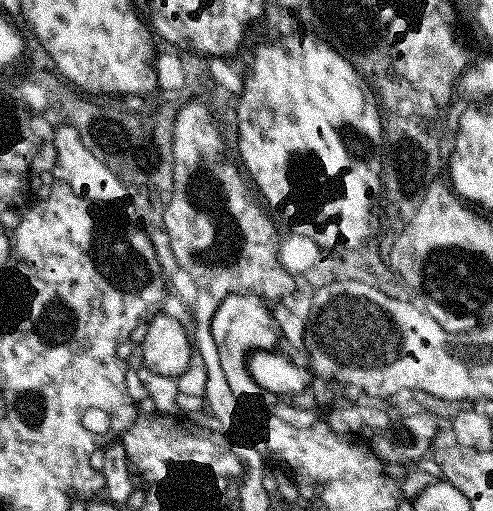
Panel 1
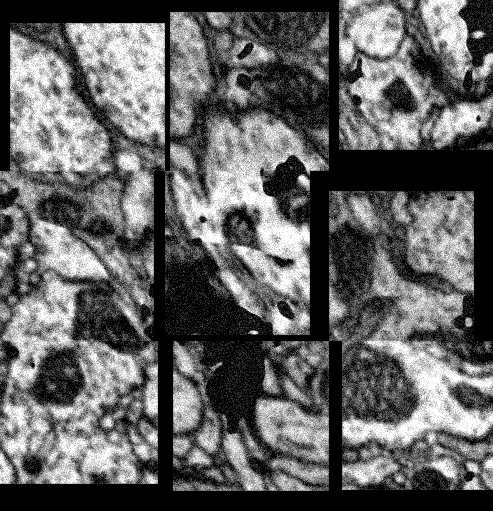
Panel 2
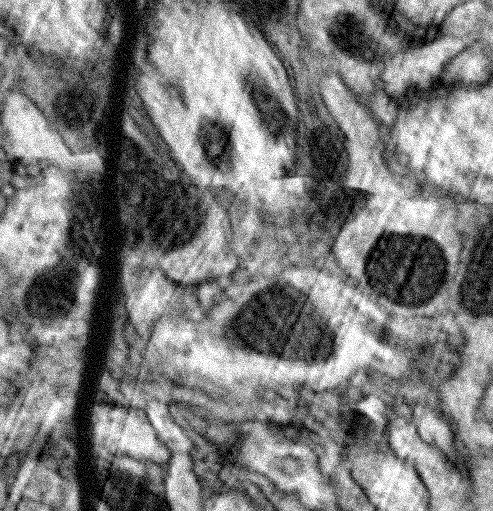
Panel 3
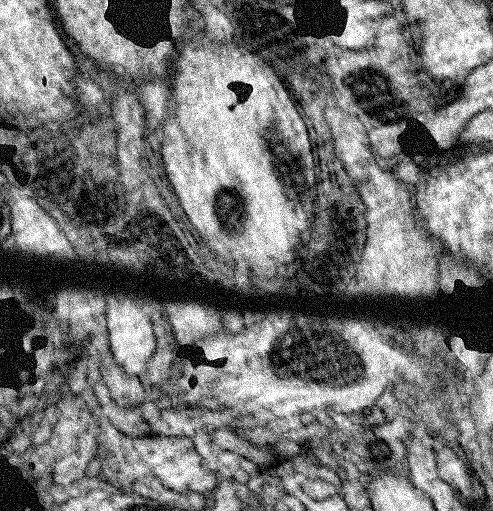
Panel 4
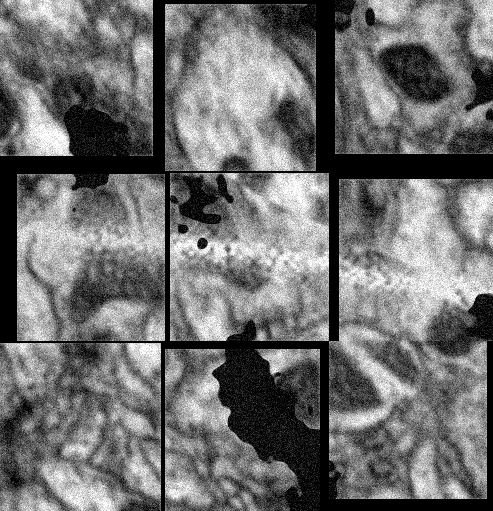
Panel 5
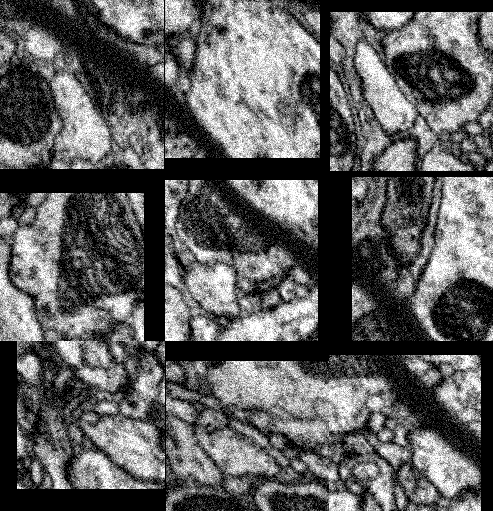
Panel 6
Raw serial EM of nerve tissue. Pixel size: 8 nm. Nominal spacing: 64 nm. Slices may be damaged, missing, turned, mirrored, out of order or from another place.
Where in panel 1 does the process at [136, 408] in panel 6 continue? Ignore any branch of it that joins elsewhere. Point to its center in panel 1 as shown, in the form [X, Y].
[120, 487]

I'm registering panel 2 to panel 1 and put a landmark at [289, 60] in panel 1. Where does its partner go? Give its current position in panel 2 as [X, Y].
[249, 146]

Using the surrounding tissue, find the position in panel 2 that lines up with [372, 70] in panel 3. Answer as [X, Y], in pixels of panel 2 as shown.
[422, 128]

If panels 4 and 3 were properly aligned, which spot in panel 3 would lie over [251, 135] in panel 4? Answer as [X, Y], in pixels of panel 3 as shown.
[229, 71]

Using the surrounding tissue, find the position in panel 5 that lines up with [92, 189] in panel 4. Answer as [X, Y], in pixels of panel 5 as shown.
[132, 130]

